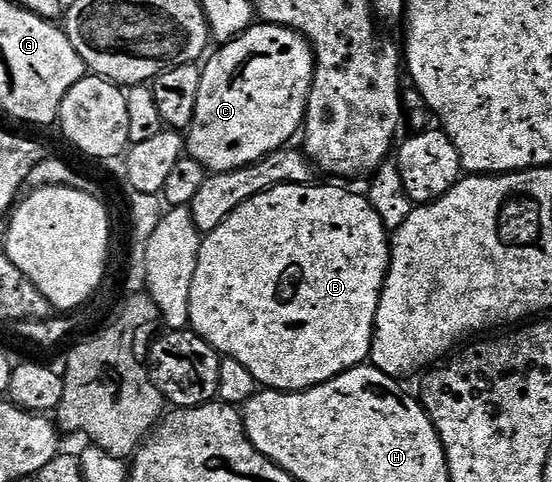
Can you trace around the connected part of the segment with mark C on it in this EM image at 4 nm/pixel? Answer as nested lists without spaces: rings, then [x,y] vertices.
[[[254,24],[249,29],[244,30],[240,36],[224,43],[217,51],[214,49],[208,55],[207,61],[204,63],[201,79],[199,80],[199,100],[195,104],[195,116],[193,123],[190,124],[187,131],[187,154],[199,164],[205,167],[206,171],[222,174],[228,170],[238,170],[244,166],[249,166],[259,159],[265,158],[271,152],[288,147],[293,137],[298,137],[299,131],[302,129],[305,121],[305,105],[309,103],[309,89],[313,83],[313,67],[315,59],[313,56],[313,47],[309,41],[302,36],[297,30],[292,30],[286,26],[275,26],[272,24]]]

